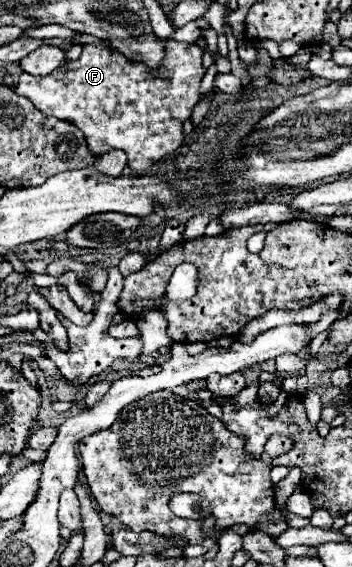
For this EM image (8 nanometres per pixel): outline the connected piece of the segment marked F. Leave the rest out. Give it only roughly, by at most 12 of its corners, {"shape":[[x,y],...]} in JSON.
{"shape":[[104,45],[16,93],[134,173],[174,153],[200,101],[198,45],[150,77]]}

